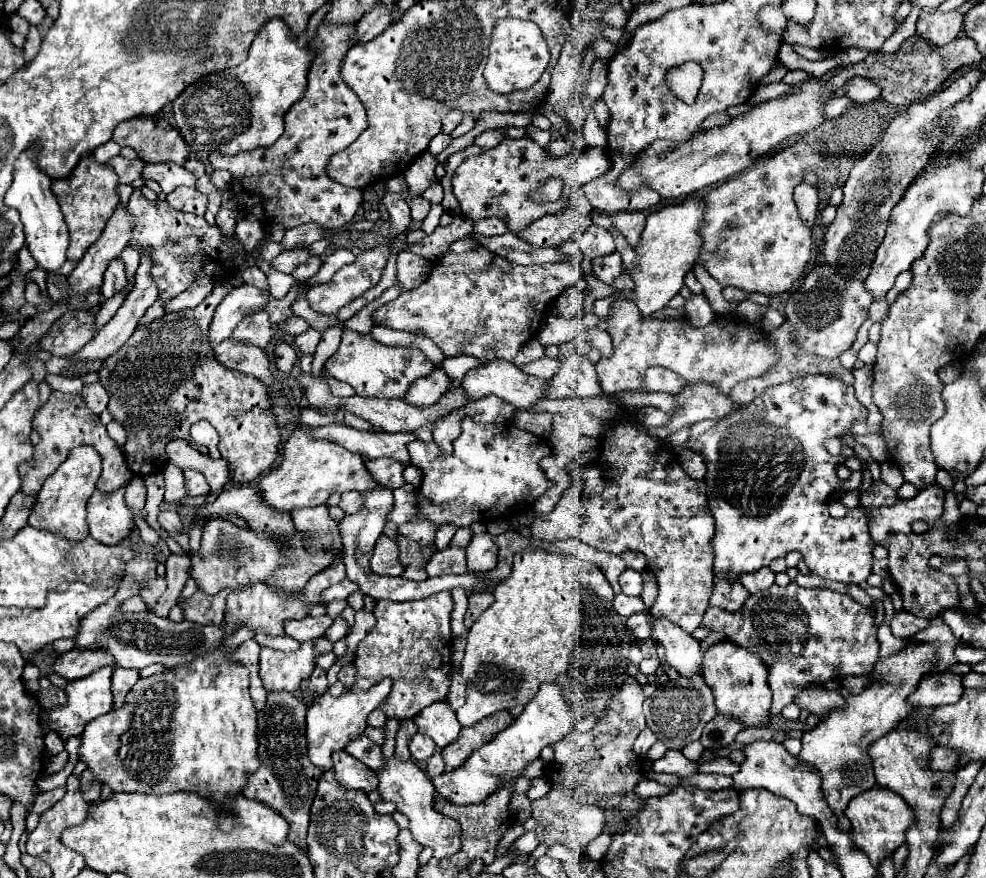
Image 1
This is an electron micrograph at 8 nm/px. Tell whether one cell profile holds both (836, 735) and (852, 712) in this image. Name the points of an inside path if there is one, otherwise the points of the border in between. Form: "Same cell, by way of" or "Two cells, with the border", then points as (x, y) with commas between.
Same cell, by way of (845, 723)

